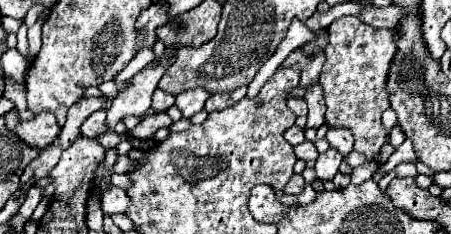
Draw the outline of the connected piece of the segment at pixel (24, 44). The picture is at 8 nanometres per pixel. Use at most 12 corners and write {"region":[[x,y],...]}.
{"region":[[27,25],[17,31],[17,50],[29,60]]}

